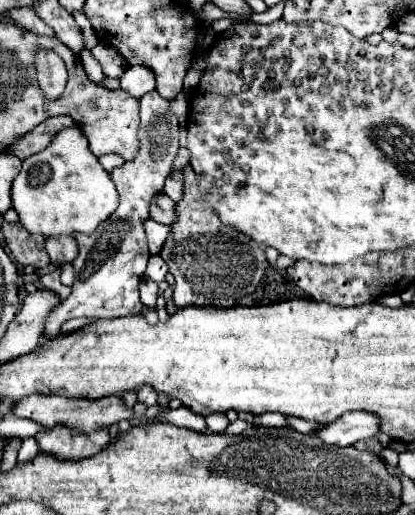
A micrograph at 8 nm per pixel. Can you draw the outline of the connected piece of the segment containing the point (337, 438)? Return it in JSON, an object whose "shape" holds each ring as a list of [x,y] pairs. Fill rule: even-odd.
{"shape":[[[352,411],[343,414],[334,422],[321,425],[315,435],[325,445],[349,447],[359,439],[375,437],[379,433],[379,419],[373,413]]]}

